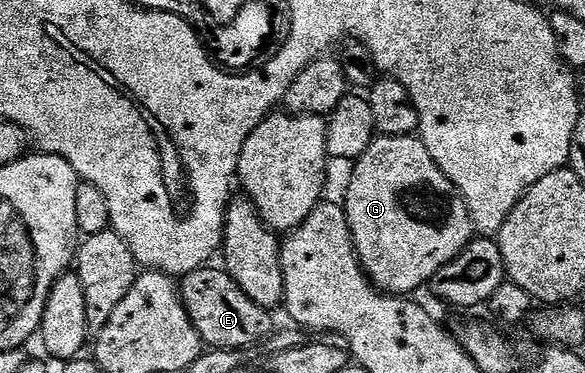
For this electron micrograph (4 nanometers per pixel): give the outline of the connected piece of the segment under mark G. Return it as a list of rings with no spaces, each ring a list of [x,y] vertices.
[[[375,137],[372,145],[356,159],[353,166],[350,183],[346,186],[344,209],[362,269],[379,291],[390,296],[413,295],[413,290],[421,286],[423,289],[430,278],[436,276],[436,272],[440,272],[440,268],[447,266],[457,254],[461,254],[475,237],[470,210],[448,176],[440,172],[436,160],[428,156],[428,148],[424,148],[421,137]]]

